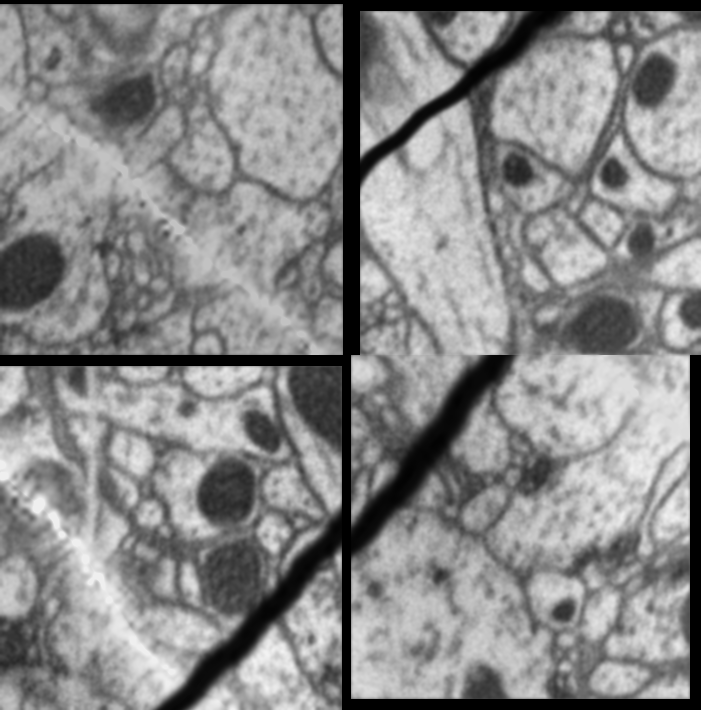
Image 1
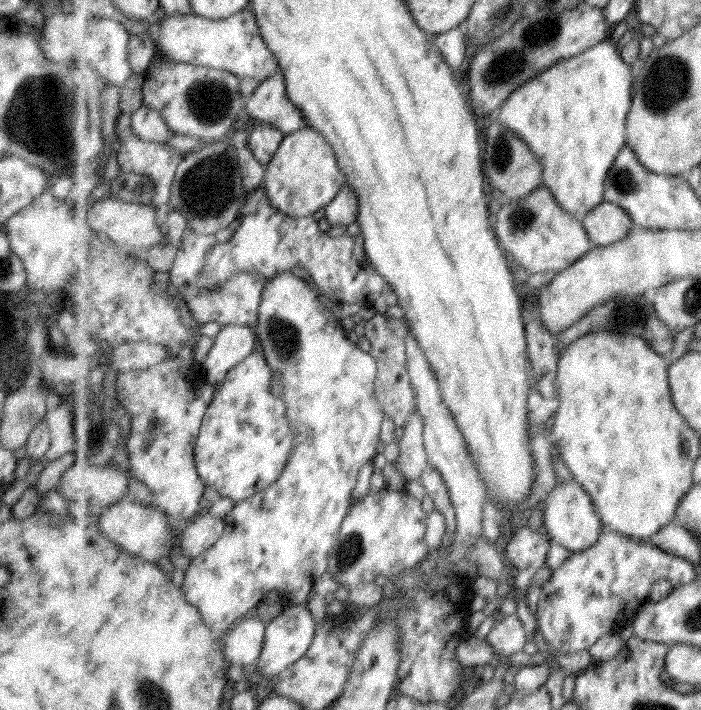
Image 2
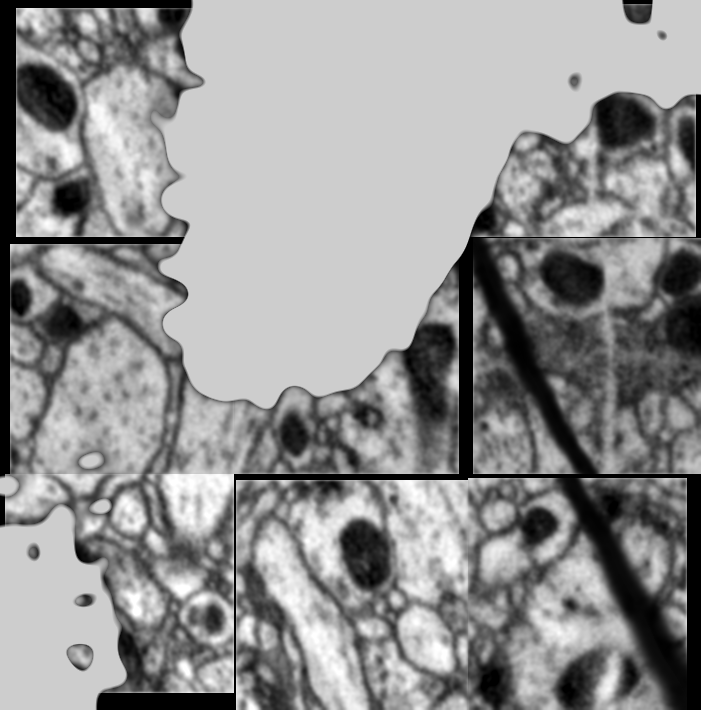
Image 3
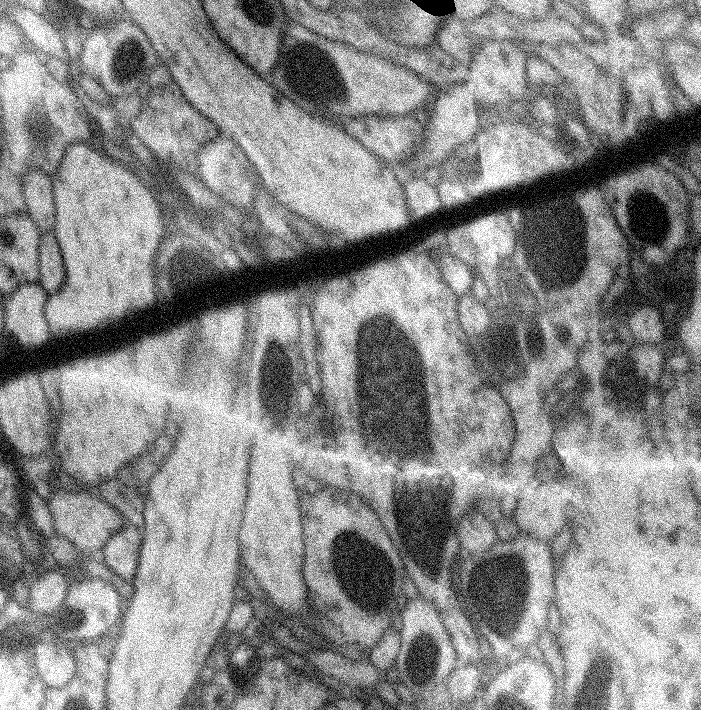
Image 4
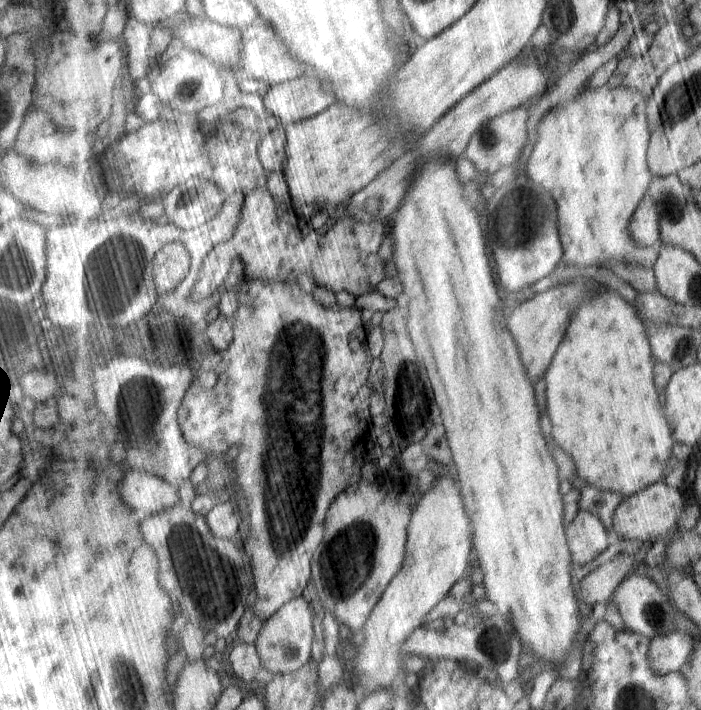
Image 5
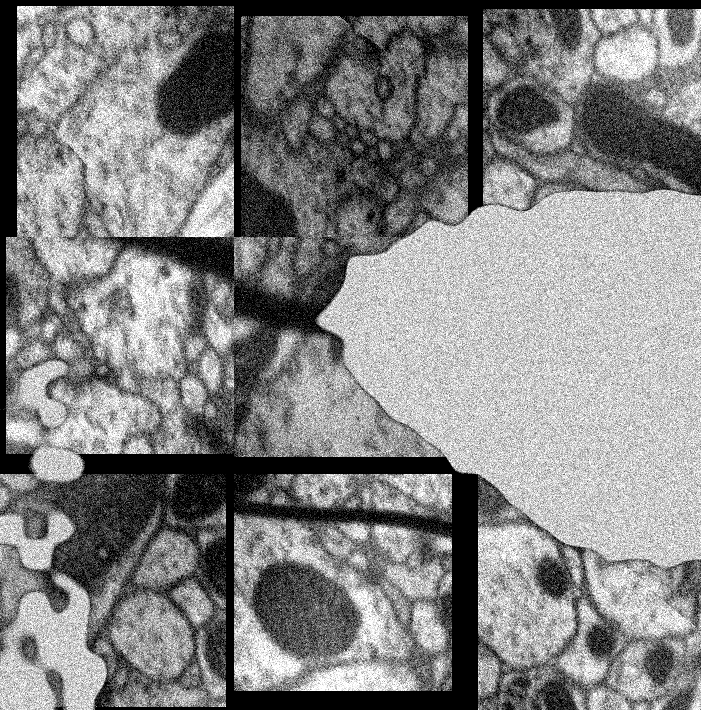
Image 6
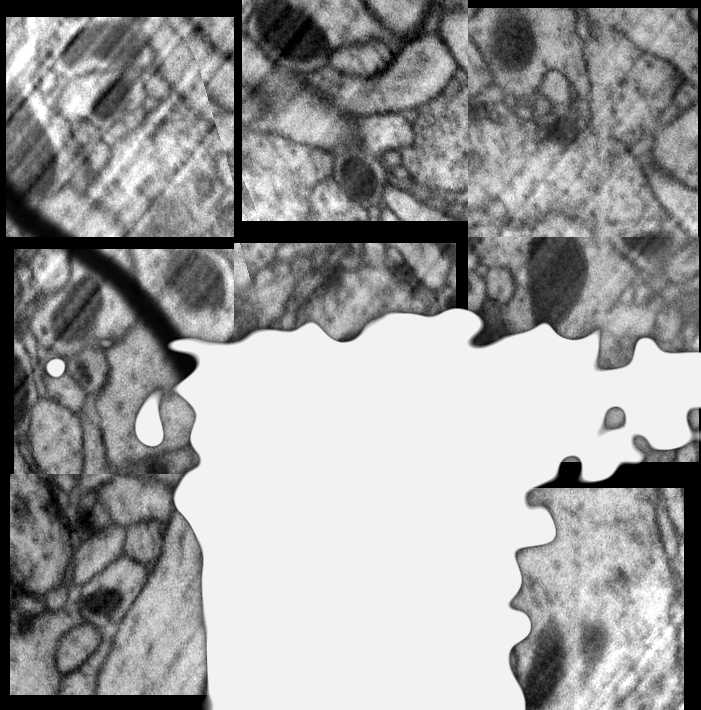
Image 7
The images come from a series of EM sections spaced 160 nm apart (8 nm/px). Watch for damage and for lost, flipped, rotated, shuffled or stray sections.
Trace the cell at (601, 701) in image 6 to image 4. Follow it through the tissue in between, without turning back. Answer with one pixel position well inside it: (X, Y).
(51, 260)

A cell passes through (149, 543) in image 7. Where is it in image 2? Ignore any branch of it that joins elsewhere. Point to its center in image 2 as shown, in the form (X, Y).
(570, 519)

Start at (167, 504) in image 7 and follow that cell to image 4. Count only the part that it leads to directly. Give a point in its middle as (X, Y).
(88, 522)

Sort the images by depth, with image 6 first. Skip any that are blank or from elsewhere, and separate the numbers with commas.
6, 1, 2, 3, 5, 4, 7

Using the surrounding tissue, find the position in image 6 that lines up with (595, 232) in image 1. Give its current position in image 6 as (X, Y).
(610, 26)

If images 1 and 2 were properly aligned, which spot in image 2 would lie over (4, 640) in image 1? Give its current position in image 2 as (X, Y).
(13, 275)

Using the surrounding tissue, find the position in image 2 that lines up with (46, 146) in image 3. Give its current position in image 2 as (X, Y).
(678, 142)

